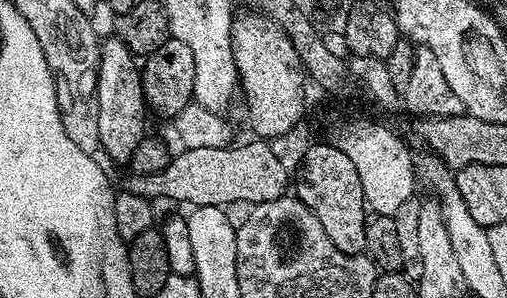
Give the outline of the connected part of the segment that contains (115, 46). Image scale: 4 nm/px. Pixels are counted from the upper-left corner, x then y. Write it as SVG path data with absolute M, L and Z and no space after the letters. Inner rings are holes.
M117 37L101 40L102 52L98 66L96 93L98 94L98 124L100 125L100 141L98 146L101 154L116 162L125 164L136 153L136 145L147 138L146 115L148 108L142 92L142 72L136 62L134 52L124 45Z

